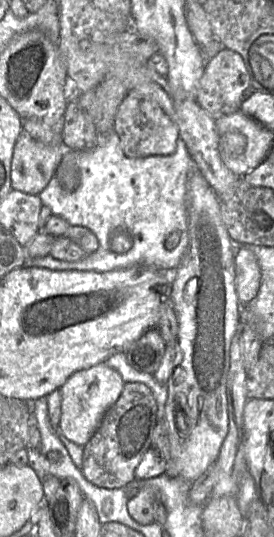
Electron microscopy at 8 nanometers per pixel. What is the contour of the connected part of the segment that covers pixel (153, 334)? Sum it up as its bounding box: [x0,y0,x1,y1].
[127,328,166,375]

